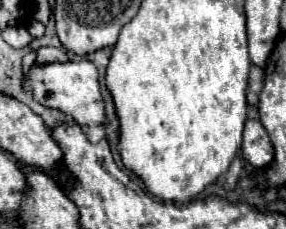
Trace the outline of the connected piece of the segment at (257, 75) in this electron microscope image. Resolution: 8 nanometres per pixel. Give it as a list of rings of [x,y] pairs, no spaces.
[[[251,64],[251,70],[249,70],[249,84],[247,84],[247,102],[257,106],[257,100],[259,100],[259,92],[263,88],[263,70],[255,64]]]

